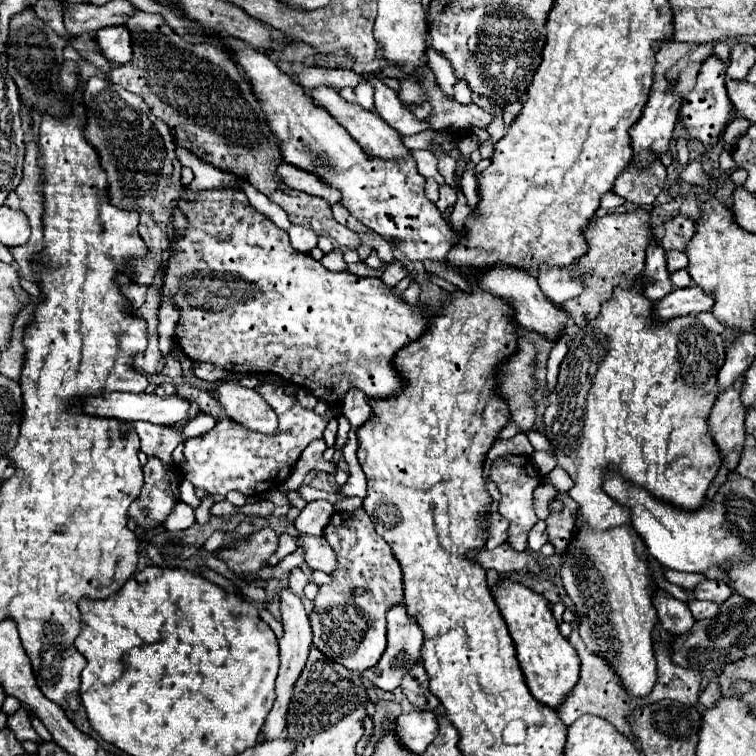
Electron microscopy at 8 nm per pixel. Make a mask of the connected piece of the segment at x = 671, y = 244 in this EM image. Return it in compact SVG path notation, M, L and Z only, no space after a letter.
M677 214L677 216L667 216L663 222L665 236L661 238L661 246L665 250L685 250L687 242L695 234L695 222L689 216Z

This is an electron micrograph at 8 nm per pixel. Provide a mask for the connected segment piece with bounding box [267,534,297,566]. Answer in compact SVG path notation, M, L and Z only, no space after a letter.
M283 534L283 536L279 538L277 554L273 554L273 558L269 558L267 566L277 566L277 564L279 564L287 554L291 554L295 548L297 548L297 538L293 538L293 536L289 536L289 534Z

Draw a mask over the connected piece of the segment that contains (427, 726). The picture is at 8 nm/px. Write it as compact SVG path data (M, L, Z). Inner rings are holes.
M413 710L401 714L395 720L395 738L413 754L423 754L425 748L437 736L437 716L435 712Z

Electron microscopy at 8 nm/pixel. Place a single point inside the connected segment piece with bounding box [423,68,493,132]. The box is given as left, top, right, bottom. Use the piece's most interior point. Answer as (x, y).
(449, 116)

